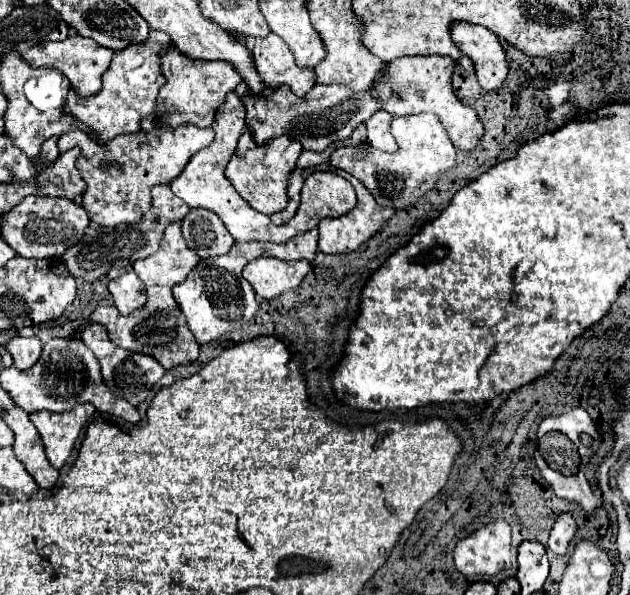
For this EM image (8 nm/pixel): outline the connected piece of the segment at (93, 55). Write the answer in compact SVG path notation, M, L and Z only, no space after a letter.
M73 35L67 41L57 41L57 43L49 41L49 43L31 47L29 51L23 53L21 59L33 68L55 67L55 69L63 71L67 75L67 79L71 81L71 87L77 91L77 95L91 97L95 93L99 93L99 89L101 89L101 77L109 69L111 57L113 57L113 51L109 51L109 49L93 43L93 39L87 39L87 37L81 37L81 35Z

